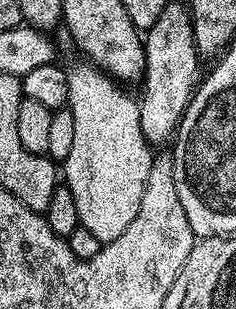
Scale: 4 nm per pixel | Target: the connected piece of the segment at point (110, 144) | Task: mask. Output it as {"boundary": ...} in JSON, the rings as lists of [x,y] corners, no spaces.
{"boundary":[[[86,62],[81,63],[69,65],[66,73],[68,78],[66,108],[72,114],[73,143],[64,161],[64,186],[72,190],[79,225],[86,228],[95,238],[105,242],[120,238],[120,234],[128,230],[132,218],[136,218],[136,210],[140,210],[140,198],[144,198],[144,182],[148,182],[148,170],[152,166],[155,153],[144,138],[144,130],[140,130],[138,100],[130,97],[122,89],[125,87],[115,83],[101,68],[95,68]]]}

